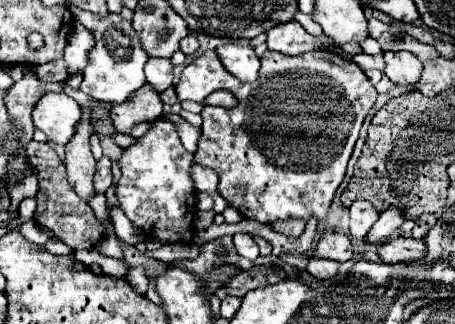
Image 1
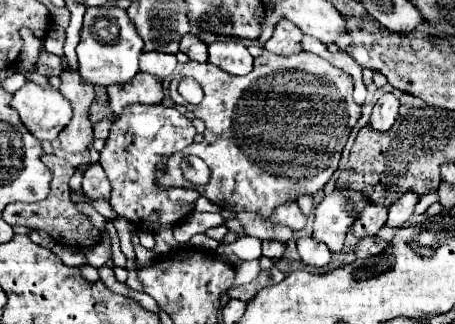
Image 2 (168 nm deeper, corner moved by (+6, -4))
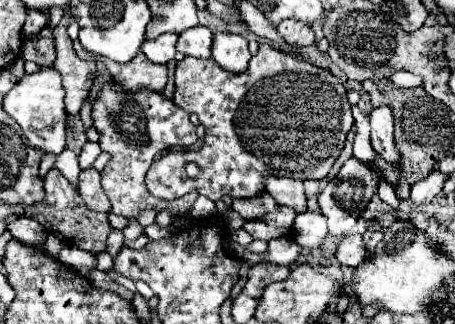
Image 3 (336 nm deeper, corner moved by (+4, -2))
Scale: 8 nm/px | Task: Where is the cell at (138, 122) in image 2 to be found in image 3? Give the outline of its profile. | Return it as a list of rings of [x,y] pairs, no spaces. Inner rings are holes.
[[[114,81],[104,85],[92,103],[90,113],[96,131],[100,133],[100,149],[110,155],[102,175],[102,189],[112,203],[112,213],[124,215],[126,219],[138,217],[142,209],[154,207],[158,211],[168,209],[174,217],[184,215],[194,205],[198,193],[188,193],[180,199],[164,201],[154,197],[144,183],[146,171],[154,161],[154,153],[162,153],[170,147],[188,147],[196,143],[196,127],[190,115],[182,111],[174,101],[156,91],[126,91]]]

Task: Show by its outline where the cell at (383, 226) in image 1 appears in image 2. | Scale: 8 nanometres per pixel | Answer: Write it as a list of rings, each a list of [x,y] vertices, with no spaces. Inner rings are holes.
[[[404,193],[404,195],[388,209],[388,219],[386,219],[384,227],[390,227],[390,229],[402,227],[402,225],[410,219],[416,203],[418,203],[418,195],[416,195],[416,193]]]

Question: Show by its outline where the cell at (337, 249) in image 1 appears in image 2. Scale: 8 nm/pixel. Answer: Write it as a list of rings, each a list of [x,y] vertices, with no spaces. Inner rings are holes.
[[[334,191],[314,209],[314,239],[326,243],[332,255],[338,255],[344,245],[344,237],[356,215],[368,205],[368,201],[356,191]]]

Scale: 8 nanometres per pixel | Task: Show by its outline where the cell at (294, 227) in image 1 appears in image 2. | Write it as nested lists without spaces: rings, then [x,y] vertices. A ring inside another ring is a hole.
[[[292,203],[292,205],[280,205],[280,209],[274,209],[270,221],[286,225],[292,231],[300,231],[306,225],[306,217],[302,215],[302,211],[298,209],[296,203]]]

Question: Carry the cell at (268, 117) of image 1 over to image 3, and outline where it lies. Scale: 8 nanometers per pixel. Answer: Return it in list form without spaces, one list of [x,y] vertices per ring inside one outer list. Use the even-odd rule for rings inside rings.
[[[262,43],[258,53],[250,59],[246,71],[230,73],[222,69],[212,57],[184,57],[176,65],[176,93],[174,103],[188,113],[196,113],[200,125],[206,129],[204,145],[198,151],[188,153],[166,153],[156,159],[146,175],[148,191],[160,199],[178,199],[190,191],[198,191],[200,195],[218,201],[224,195],[232,199],[246,199],[248,195],[260,195],[264,189],[264,179],[268,175],[278,177],[294,177],[294,179],[324,179],[338,159],[346,135],[354,125],[354,117],[346,99],[346,89],[342,83],[326,69],[316,67],[306,61],[298,61],[290,55],[282,55],[282,51]],[[274,75],[282,75],[282,79],[272,81]],[[332,107],[332,113],[328,109]],[[188,163],[196,163],[200,167],[198,177],[188,177],[184,167]]]

